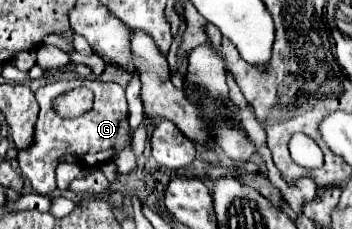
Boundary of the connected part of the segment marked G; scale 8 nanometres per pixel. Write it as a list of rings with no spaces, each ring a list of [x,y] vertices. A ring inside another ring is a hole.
[[[56,80],[40,86],[36,90],[36,100],[40,104],[38,122],[34,126],[32,144],[24,150],[18,150],[16,162],[22,166],[22,174],[30,180],[32,188],[38,194],[50,196],[56,190],[56,166],[60,164],[62,156],[94,156],[102,152],[110,152],[110,158],[120,154],[132,140],[130,126],[128,126],[128,100],[124,88],[116,82],[102,82],[102,80]],[[86,86],[94,92],[94,106],[90,112],[78,118],[60,118],[52,110],[52,98],[64,94],[70,88]]]

